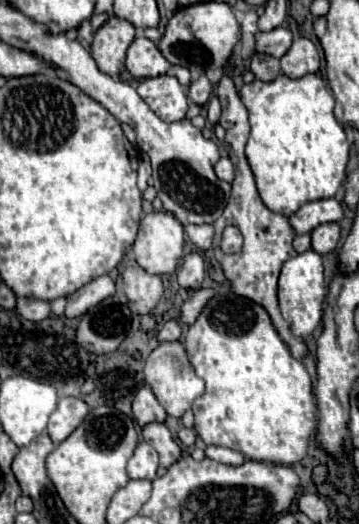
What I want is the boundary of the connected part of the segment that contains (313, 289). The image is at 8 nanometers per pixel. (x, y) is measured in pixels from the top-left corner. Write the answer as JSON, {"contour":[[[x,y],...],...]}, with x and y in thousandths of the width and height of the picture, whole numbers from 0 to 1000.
{"contour":[[[855,477],[844,485],[827,485],[822,492],[805,492],[777,523],[777,588],[788,607],[805,615],[816,637],[827,645],[861,641],[883,618],[894,615],[894,580],[905,569],[905,523],[900,523],[900,496],[877,477]]]}

